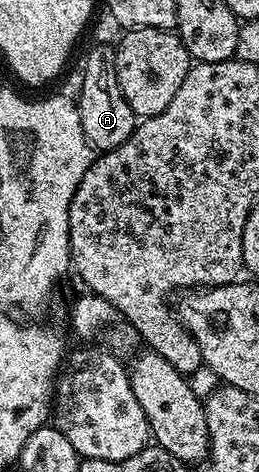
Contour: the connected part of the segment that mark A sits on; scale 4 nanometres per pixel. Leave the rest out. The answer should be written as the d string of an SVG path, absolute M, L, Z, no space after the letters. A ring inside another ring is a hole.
M98 45L86 57L86 70L82 73L82 94L77 94L80 127L95 150L105 151L120 147L134 133L136 118L128 99L122 97L114 62L115 50Z

